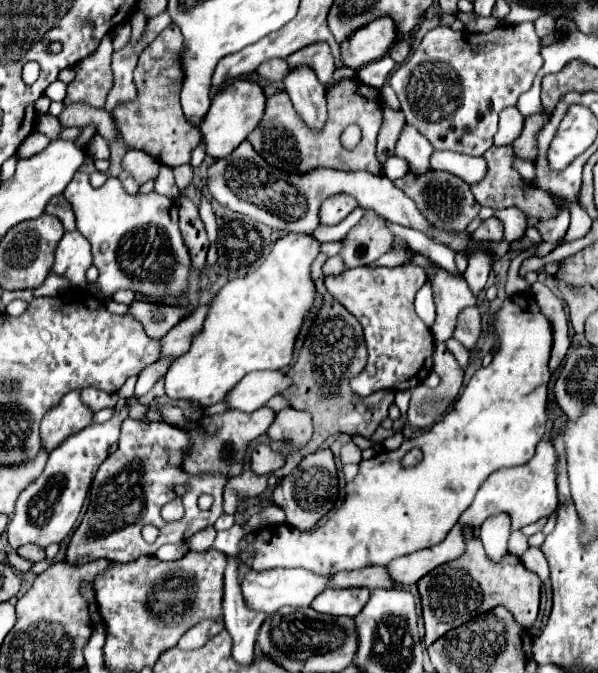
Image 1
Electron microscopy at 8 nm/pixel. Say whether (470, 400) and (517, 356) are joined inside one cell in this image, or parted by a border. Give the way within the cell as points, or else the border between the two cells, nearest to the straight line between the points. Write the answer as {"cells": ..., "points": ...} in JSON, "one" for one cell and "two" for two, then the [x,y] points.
{"cells":"one","points":[[492,390],[516,372]]}

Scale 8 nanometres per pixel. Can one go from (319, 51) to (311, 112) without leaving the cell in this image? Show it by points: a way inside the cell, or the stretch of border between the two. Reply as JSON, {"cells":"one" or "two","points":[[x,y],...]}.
{"cells":"two","points":[[289,68],[295,68],[299,65],[309,66],[313,68],[318,80],[326,86]]}

